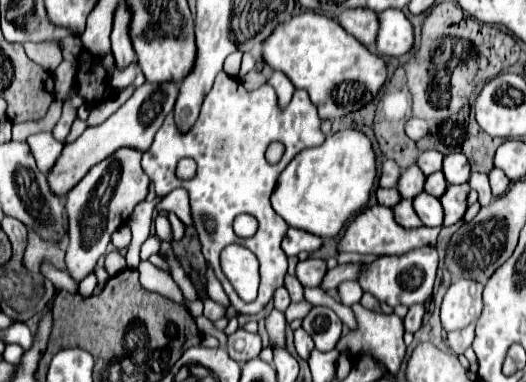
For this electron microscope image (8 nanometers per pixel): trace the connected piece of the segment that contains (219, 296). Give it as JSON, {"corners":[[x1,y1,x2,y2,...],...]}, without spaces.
{"corners":[[207,264,206,270,206,278,207,278,207,293,211,299,214,299,217,303,224,305,224,307,228,308,230,306,230,301,228,296,223,290,223,287,219,280,216,278,213,269,209,264]]}

